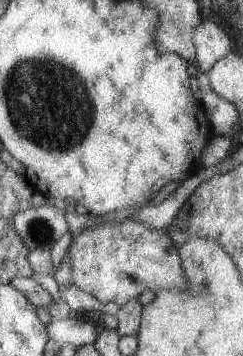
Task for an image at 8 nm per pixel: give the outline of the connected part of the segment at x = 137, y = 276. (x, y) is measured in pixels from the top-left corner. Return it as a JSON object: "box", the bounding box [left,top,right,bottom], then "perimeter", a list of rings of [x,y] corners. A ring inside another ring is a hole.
{"box":[68,218,186,306],"perimeter":[[[132,218],[121,222],[102,222],[80,232],[72,238],[68,260],[72,266],[72,285],[104,304],[114,302],[123,306],[148,289],[186,288],[181,259],[168,228],[154,230]]]}

